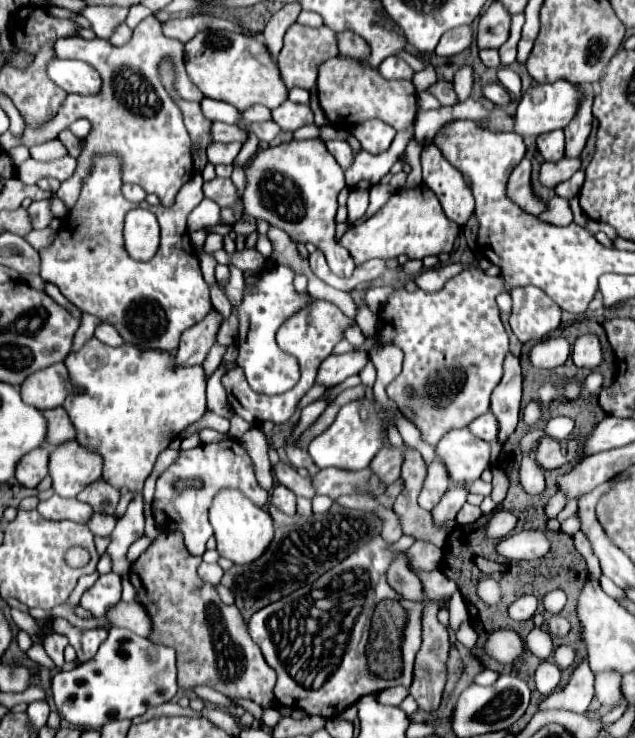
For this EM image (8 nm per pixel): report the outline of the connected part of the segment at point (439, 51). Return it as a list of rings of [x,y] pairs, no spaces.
[[[459,26],[459,28],[453,28],[453,30],[447,30],[437,48],[435,48],[435,54],[437,56],[455,56],[459,52],[463,52],[465,48],[469,48],[469,44],[473,42],[473,28],[471,26]]]

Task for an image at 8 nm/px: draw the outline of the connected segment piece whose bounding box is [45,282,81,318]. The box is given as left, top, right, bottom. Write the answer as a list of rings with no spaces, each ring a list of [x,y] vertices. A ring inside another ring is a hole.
[[[45,282],[45,292],[47,292],[47,294],[49,294],[49,296],[55,300],[55,302],[59,302],[59,304],[61,304],[61,306],[65,306],[65,308],[69,308],[73,314],[77,314],[77,318],[81,318],[81,312],[79,312],[77,308],[73,308],[73,306],[71,306],[71,304],[69,304],[69,302],[67,302],[67,300],[65,300],[61,294],[59,294],[59,290],[57,290],[53,284]]]

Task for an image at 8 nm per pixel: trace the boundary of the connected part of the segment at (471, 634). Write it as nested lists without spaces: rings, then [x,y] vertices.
[[[463,622],[463,624],[461,624],[461,628],[459,628],[459,632],[457,632],[457,640],[459,640],[463,646],[467,646],[469,650],[475,648],[475,644],[477,644],[477,632],[471,628],[469,622]]]

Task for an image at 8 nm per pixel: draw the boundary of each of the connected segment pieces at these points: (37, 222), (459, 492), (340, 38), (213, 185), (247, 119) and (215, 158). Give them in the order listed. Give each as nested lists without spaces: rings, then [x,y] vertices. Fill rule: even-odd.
[[[47,200],[33,202],[33,204],[27,208],[27,214],[29,214],[29,220],[31,220],[31,226],[33,226],[33,228],[47,228],[49,222],[51,222],[51,218],[53,218]]]
[[[459,484],[459,486],[449,486],[449,490],[443,494],[441,502],[433,508],[433,518],[437,522],[445,522],[455,518],[455,514],[459,512],[459,508],[467,502],[467,494],[469,494],[469,486]]]
[[[351,30],[337,32],[337,46],[339,46],[339,52],[345,52],[347,56],[353,56],[357,60],[369,56],[369,52],[371,52],[367,42],[359,34],[355,34]]]
[[[213,178],[211,182],[203,184],[205,198],[217,202],[221,208],[231,208],[239,202],[239,194],[231,178]]]
[[[255,104],[255,106],[247,108],[245,112],[241,112],[241,120],[239,120],[237,126],[239,126],[239,130],[247,132],[247,126],[249,126],[249,124],[261,122],[261,120],[271,120],[271,112],[269,112],[269,108]]]
[[[241,142],[233,144],[209,144],[207,146],[207,160],[211,164],[233,164],[241,150]]]

